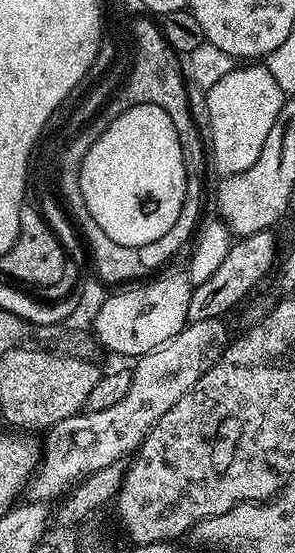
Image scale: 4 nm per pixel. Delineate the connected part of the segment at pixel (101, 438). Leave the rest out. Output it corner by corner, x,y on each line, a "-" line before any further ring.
218,319
185,324
183,330
170,338
170,342
139,357
133,363
136,365
131,365
130,390
122,402
106,410
82,411
47,429
48,441
43,441
40,463
28,481
27,499
55,501
85,476
92,476
114,462
131,457
147,438
148,431
155,426
158,418
162,418
166,410
178,406
178,398
186,395
194,382
202,378
204,371
220,359
220,353
230,340
224,323
223,319

